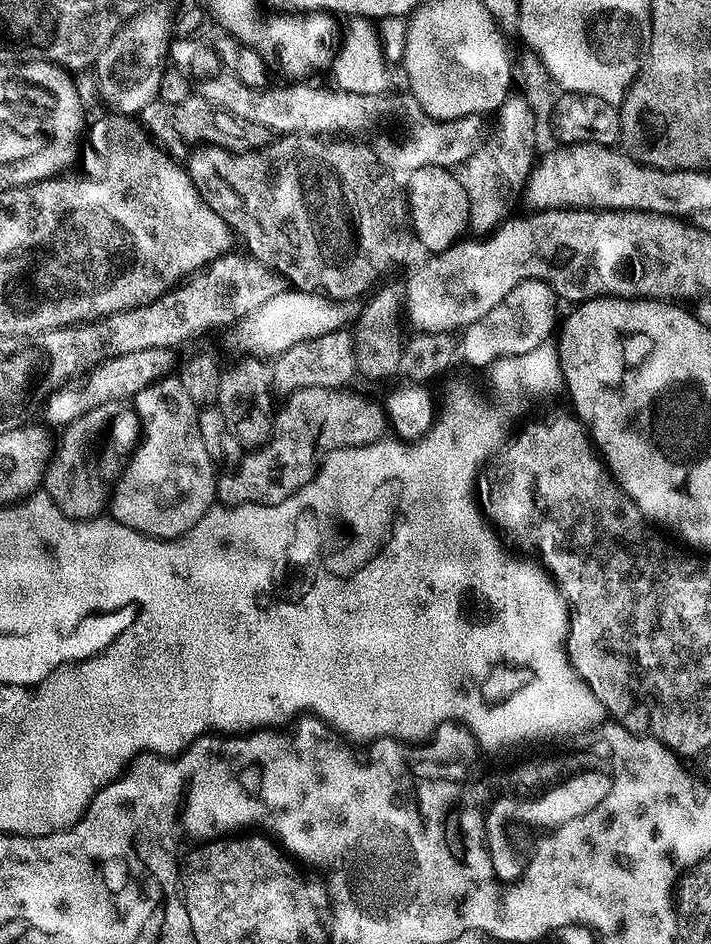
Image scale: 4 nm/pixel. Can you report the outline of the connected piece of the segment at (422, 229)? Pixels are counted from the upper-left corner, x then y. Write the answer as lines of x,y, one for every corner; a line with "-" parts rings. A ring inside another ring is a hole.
422,166
407,173
406,199
410,213
410,227
415,239
429,253
446,251
457,243
468,227
468,204
461,177
455,171
442,166

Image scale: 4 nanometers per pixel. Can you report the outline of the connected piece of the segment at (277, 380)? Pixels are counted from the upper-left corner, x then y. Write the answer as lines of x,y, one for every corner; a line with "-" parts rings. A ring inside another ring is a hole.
341,330
298,342
298,346
290,346
290,350
275,357
270,364
270,388
287,398
303,388
342,388
351,385
352,376
356,375
352,333

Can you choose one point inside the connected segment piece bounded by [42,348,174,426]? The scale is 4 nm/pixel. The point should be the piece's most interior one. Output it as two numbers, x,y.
119,380

